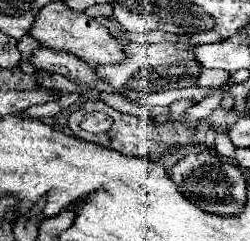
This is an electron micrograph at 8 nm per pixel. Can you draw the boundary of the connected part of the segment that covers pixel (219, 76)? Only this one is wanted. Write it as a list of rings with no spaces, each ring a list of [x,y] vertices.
[[[205,70],[199,74],[197,86],[205,86],[205,88],[213,88],[213,86],[223,86],[229,78],[227,70]]]

